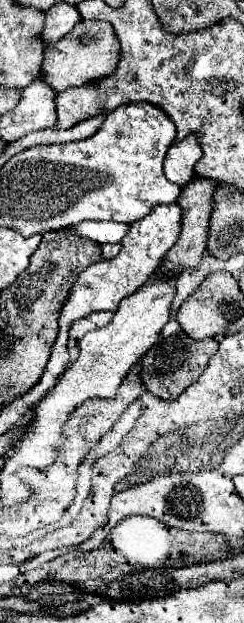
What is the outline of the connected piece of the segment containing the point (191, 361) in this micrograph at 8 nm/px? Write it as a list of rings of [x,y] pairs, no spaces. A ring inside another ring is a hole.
[[[184,331],[172,337],[160,337],[156,345],[142,357],[142,371],[140,379],[144,387],[160,399],[176,399],[188,385],[192,385],[206,369],[210,357],[218,351],[218,341],[214,337],[196,341],[188,337]]]

